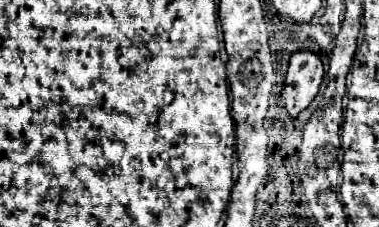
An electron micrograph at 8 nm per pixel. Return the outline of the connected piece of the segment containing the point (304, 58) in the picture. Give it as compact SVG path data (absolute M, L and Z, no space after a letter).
M297 50L291 56L281 96L291 116L297 116L311 104L321 86L321 80L323 80L321 58L311 50Z

